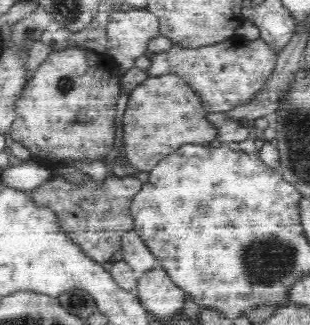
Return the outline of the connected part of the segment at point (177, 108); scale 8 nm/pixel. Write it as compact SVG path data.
M177 75L147 77L130 92L122 120L122 141L128 162L145 175L185 144L209 145L217 137L217 129L207 120L207 113L197 94Z

